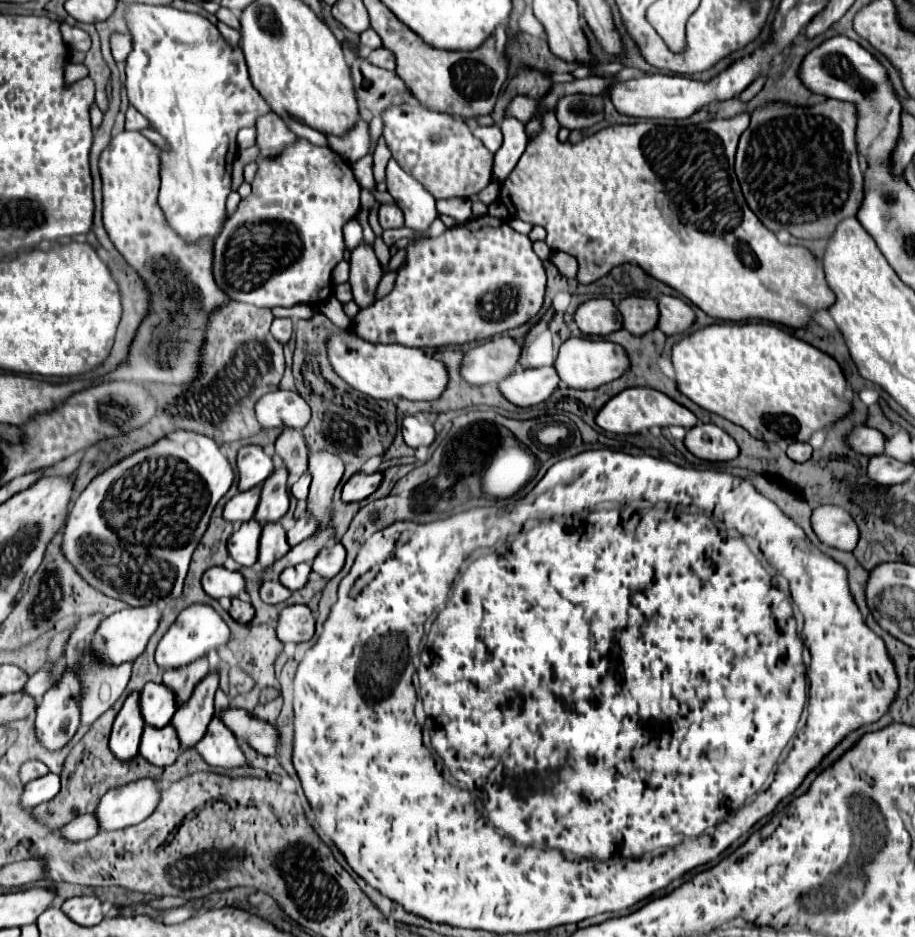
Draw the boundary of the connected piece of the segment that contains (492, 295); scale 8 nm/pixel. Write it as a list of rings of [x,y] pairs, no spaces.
[[[484,214],[446,228],[438,238],[420,238],[418,242],[412,240],[406,246],[404,262],[396,270],[392,292],[360,310],[352,324],[356,326],[356,334],[368,338],[370,342],[396,342],[420,348],[466,344],[486,340],[528,322],[542,306],[544,288],[546,272],[542,260],[532,250],[530,238],[512,230],[506,220]]]

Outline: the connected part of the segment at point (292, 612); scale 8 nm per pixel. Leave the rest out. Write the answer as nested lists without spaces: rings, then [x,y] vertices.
[[[294,604],[286,606],[280,616],[278,616],[278,626],[276,626],[276,636],[280,642],[306,642],[314,636],[314,618],[308,606],[304,604]]]

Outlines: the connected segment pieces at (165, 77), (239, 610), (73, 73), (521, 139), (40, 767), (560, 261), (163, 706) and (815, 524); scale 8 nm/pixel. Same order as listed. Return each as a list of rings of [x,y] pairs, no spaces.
[[[128,2],[126,4],[126,14],[124,14],[126,26],[128,26],[128,34],[132,38],[132,52],[126,58],[126,90],[128,90],[128,100],[130,104],[152,124],[152,130],[156,130],[166,142],[168,142],[168,150],[160,148],[160,178],[162,178],[162,186],[160,186],[160,194],[158,194],[158,204],[164,212],[164,218],[168,222],[168,226],[186,242],[186,244],[194,244],[200,238],[216,238],[224,226],[226,220],[226,198],[232,192],[232,164],[236,160],[238,154],[238,146],[236,146],[236,132],[242,126],[254,126],[256,118],[260,114],[270,112],[270,106],[266,104],[266,100],[258,94],[258,90],[252,86],[250,78],[248,78],[248,70],[244,66],[244,56],[240,48],[230,48],[224,38],[220,36],[218,28],[214,24],[210,24],[204,16],[200,14],[192,14],[192,12],[182,12],[176,10],[172,6],[148,6],[148,4],[138,4],[138,2]]]
[[[234,598],[232,608],[230,608],[230,616],[240,624],[250,624],[250,620],[254,618],[254,608],[248,602],[242,602],[242,600]]]
[[[72,62],[64,64],[64,78],[66,78],[68,84],[72,84],[72,82],[84,78],[84,76],[88,76],[88,70],[86,70],[84,64],[72,64]]]
[[[504,118],[500,128],[504,134],[504,144],[494,154],[494,170],[492,172],[494,172],[494,178],[498,178],[498,182],[504,182],[504,178],[518,164],[518,160],[526,148],[528,136],[526,136],[524,124],[516,122],[516,118]]]
[[[26,760],[26,762],[20,766],[18,776],[20,776],[20,782],[26,784],[26,782],[30,782],[30,780],[34,780],[34,778],[46,776],[48,772],[50,772],[50,770],[48,770],[48,766],[46,766],[44,762],[40,762],[40,760]]]
[[[552,252],[550,254],[550,262],[554,262],[558,266],[558,270],[562,274],[566,274],[568,278],[576,278],[576,270],[578,270],[578,262],[576,258],[568,256],[566,252]]]
[[[148,682],[140,692],[140,714],[144,718],[144,724],[164,728],[166,724],[170,724],[174,712],[176,702],[172,694],[168,694],[168,690],[164,690],[162,684]]]
[[[820,506],[812,514],[812,528],[816,536],[838,550],[852,550],[860,538],[854,518],[840,506]]]

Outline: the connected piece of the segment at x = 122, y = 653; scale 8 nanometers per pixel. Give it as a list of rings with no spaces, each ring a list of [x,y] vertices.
[[[154,604],[114,612],[112,616],[102,620],[100,628],[96,630],[96,634],[92,638],[92,646],[96,646],[96,652],[104,654],[104,658],[108,658],[110,662],[128,662],[128,660],[134,662],[144,652],[144,646],[148,644],[148,638],[158,628],[160,616],[162,614]]]

